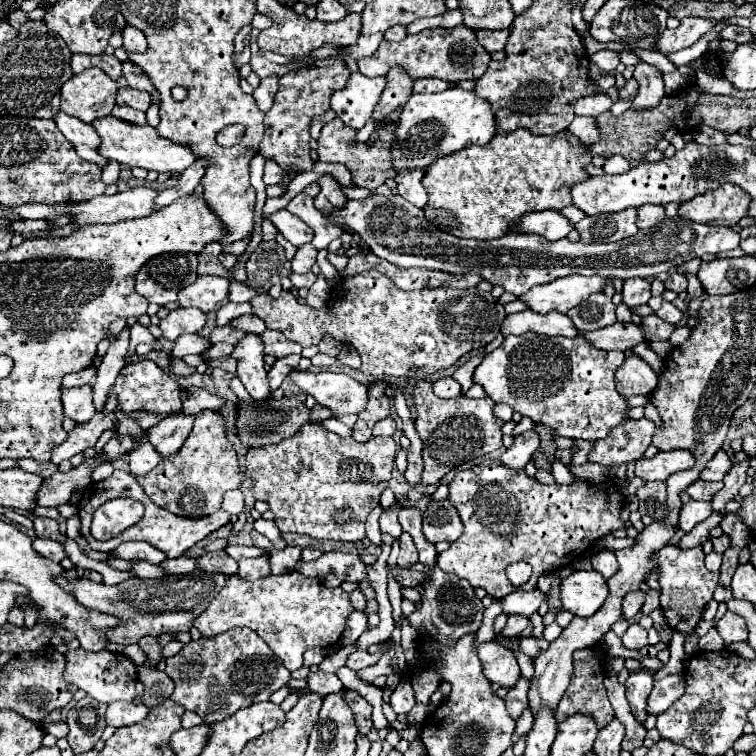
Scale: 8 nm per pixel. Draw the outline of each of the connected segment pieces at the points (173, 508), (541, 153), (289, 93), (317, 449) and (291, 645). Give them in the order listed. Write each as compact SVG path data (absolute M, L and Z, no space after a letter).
M198 412L194 428L180 452L168 460L162 458L154 470L136 476L136 480L156 506L166 508L176 516L202 518L220 510L224 492L238 488L242 480L238 454L234 444L226 438L224 418L218 412Z
M518 128L514 132L498 132L486 146L468 146L460 152L442 156L424 174L422 186L428 192L428 204L424 214L430 224L444 232L452 232L458 238L492 240L510 232L510 224L526 212L534 210L560 210L572 204L570 188L576 182L588 178L584 166L592 162L592 154L586 144L580 144L568 130L556 136L536 136Z
M342 58L316 60L316 68L304 68L300 72L288 72L280 78L280 88L274 96L272 108L264 118L264 138L260 142L260 154L266 160L276 160L286 172L290 166L310 170L314 166L310 158L310 124L316 116L322 116L330 106L330 96L344 88L350 78L350 68Z
M310 422L304 424L292 438L262 448L250 448L246 456L246 474L254 478L254 496L270 504L280 532L306 534L318 540L360 542L366 538L364 524L368 514L378 506L380 494L388 488L396 450L398 446L394 438L372 436L368 442L360 444L352 438L342 438L324 430L320 424Z
M286 572L280 576L266 576L254 582L242 580L238 574L228 576L224 590L208 604L208 608L194 620L194 626L202 636L218 636L234 626L252 628L270 650L282 660L282 664L292 672L302 666L302 654L308 648L328 648L334 646L344 624L354 610L350 594L338 588L328 588L318 578L306 578L300 572Z

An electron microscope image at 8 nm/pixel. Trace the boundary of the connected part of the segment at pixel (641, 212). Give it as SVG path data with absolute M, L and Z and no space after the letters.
M644 204L644 208L638 208L638 228L650 228L666 218L664 206L660 204Z

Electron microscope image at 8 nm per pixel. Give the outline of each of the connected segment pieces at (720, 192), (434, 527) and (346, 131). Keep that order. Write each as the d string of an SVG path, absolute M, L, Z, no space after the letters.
M724 184L716 192L704 192L680 204L680 216L700 224L736 226L746 214L750 196L736 184Z
M430 500L424 510L424 524L422 524L424 538L430 544L436 544L440 540L454 542L462 534L462 520L456 512L456 508L450 504L450 500L434 502Z
M334 118L328 124L324 124L324 128L320 132L320 138L318 138L320 162L340 162L340 164L348 166L348 170L352 172L352 178L354 178L356 186L362 186L362 188L368 188L368 190L376 190L386 180L396 176L396 172L392 170L392 162L390 162L392 160L390 148L394 144L394 140L392 140L394 138L394 130L396 130L396 124L382 126L378 130L380 138L372 146L368 146L368 144L354 144L356 130L348 128L340 118Z

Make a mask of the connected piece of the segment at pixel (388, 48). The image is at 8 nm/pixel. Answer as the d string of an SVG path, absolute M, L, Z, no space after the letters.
M458 24L454 28L434 28L434 30L422 30L418 34L408 34L400 42L382 40L372 56L358 60L358 66L360 72L370 78L386 76L390 68L402 66L412 78L430 76L430 78L440 78L444 82L458 82L458 80L480 78L486 72L490 60L492 58L488 50L482 48L480 42L476 40L476 32L472 28L466 28L464 24Z

